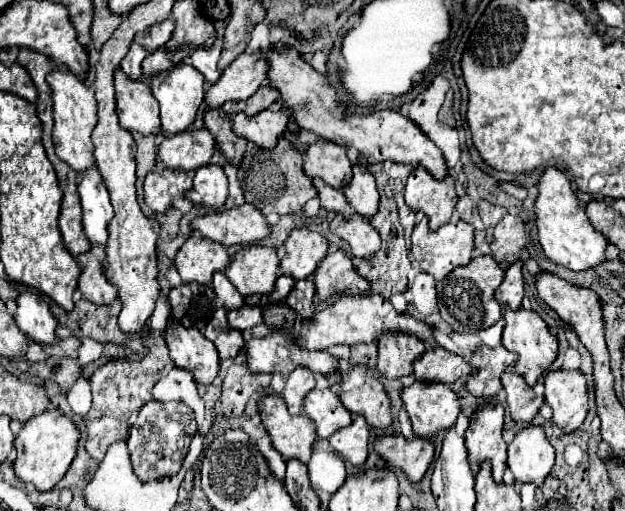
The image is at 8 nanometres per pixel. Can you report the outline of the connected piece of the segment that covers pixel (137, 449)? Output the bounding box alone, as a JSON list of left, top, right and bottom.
[129,401,197,481]

